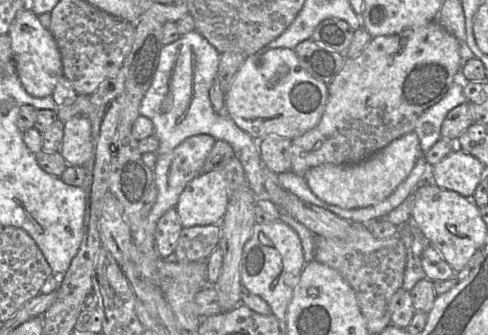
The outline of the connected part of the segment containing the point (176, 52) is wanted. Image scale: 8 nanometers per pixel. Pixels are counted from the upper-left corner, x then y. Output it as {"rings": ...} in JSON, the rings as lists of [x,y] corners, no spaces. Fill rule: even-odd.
{"rings":[[[196,30],[162,46],[155,75],[139,107],[139,114],[153,122],[153,134],[159,140],[159,147],[155,153],[143,153],[142,159],[153,170],[158,154],[172,151],[193,135],[209,134],[215,140],[224,140],[231,145],[234,156],[243,166],[247,184],[256,197],[261,196],[265,194],[265,188],[259,141],[240,129],[228,114],[215,112],[209,99],[209,90],[217,76],[219,61],[220,53]]]}

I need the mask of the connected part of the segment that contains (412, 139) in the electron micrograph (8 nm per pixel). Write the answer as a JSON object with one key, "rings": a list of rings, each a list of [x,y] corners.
{"rings":[[[415,132],[407,133],[367,159],[350,165],[324,163],[309,169],[303,176],[311,191],[322,201],[343,209],[375,205],[387,198],[409,175],[422,155]]]}

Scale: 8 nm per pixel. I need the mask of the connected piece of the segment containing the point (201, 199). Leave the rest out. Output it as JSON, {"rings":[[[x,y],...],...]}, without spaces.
{"rings":[[[223,169],[202,172],[191,180],[179,196],[175,209],[183,228],[219,224],[230,200]]]}

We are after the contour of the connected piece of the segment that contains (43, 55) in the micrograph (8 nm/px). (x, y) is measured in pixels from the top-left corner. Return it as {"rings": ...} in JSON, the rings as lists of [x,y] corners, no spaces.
{"rings":[[[25,7],[18,12],[8,35],[16,74],[24,89],[37,98],[52,95],[58,79],[63,75],[63,65],[58,45],[49,29],[42,26],[39,17],[29,7]]]}

